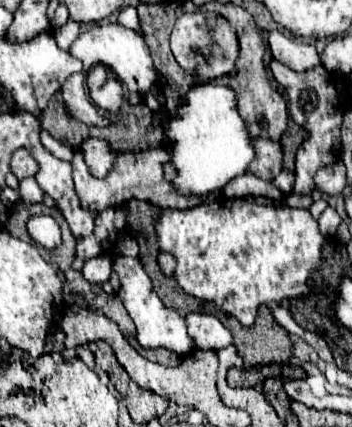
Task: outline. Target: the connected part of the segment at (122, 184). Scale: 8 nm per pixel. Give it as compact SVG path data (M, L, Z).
M156 147L156 149L146 149L146 151L116 151L114 153L114 167L112 171L102 177L102 179L96 179L82 153L76 151L70 165L72 165L72 177L74 177L74 185L76 185L76 193L80 197L80 201L86 205L86 209L94 209L94 211L102 211L102 209L110 209L110 207L120 207L122 201L128 201L132 197L136 199L142 199L142 201L148 201L156 207L180 207L180 209L186 209L190 205L200 205L200 203L206 203L206 201L214 201L220 197L220 193L212 193L210 197L182 197L174 191L174 187L162 177L162 165L170 159L170 155Z

